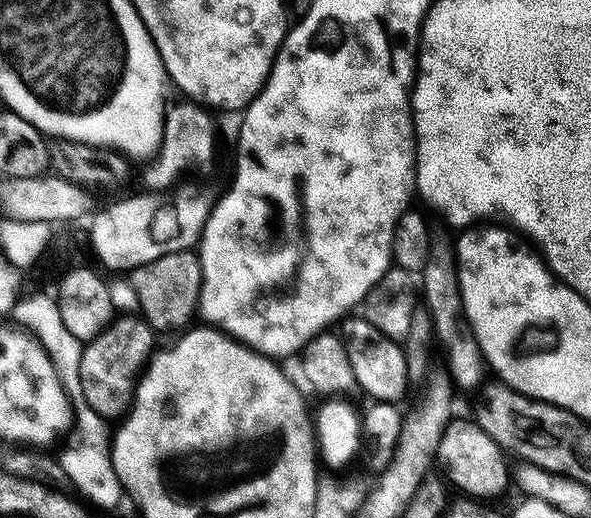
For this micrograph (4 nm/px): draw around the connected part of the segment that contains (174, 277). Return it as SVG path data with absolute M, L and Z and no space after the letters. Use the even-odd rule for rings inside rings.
M192 249L171 252L128 271L131 288L135 288L137 310L154 332L181 332L198 313L201 304L201 259ZM189 322L189 323L188 323Z

